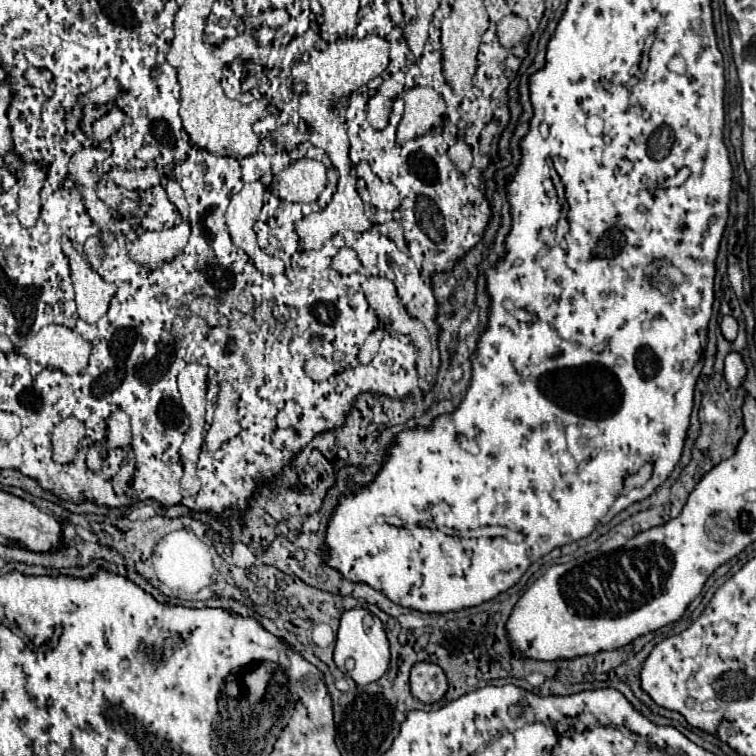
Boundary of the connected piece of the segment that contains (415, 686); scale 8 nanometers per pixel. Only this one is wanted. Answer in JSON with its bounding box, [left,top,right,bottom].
[411,662,447,704]

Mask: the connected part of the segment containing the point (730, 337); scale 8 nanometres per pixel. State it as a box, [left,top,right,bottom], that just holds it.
[721,316,737,342]

